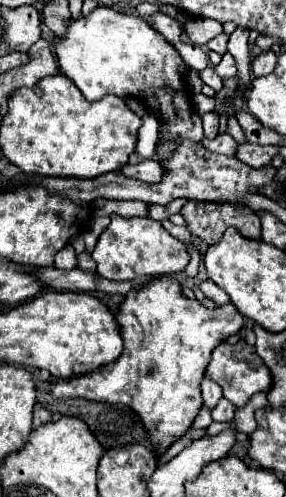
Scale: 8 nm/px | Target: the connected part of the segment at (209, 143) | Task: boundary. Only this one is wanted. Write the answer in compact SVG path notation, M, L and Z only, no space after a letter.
M228 131L220 133L216 139L204 139L202 143L204 143L206 149L210 149L210 151L214 151L214 153L228 155L228 157L232 157L232 155L236 153L236 147L238 147L238 143L234 141L234 137L232 137Z

